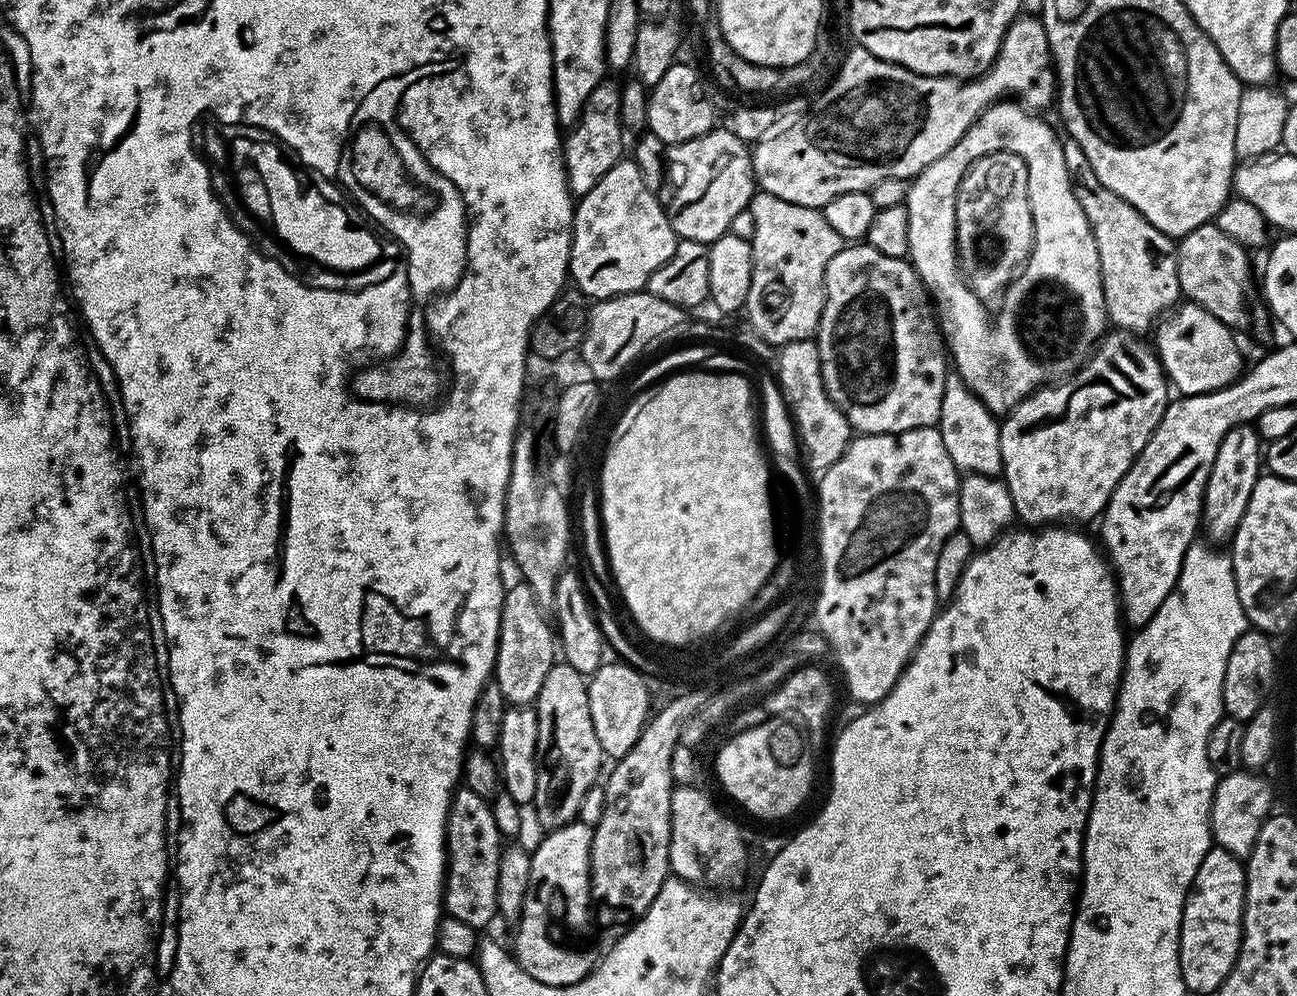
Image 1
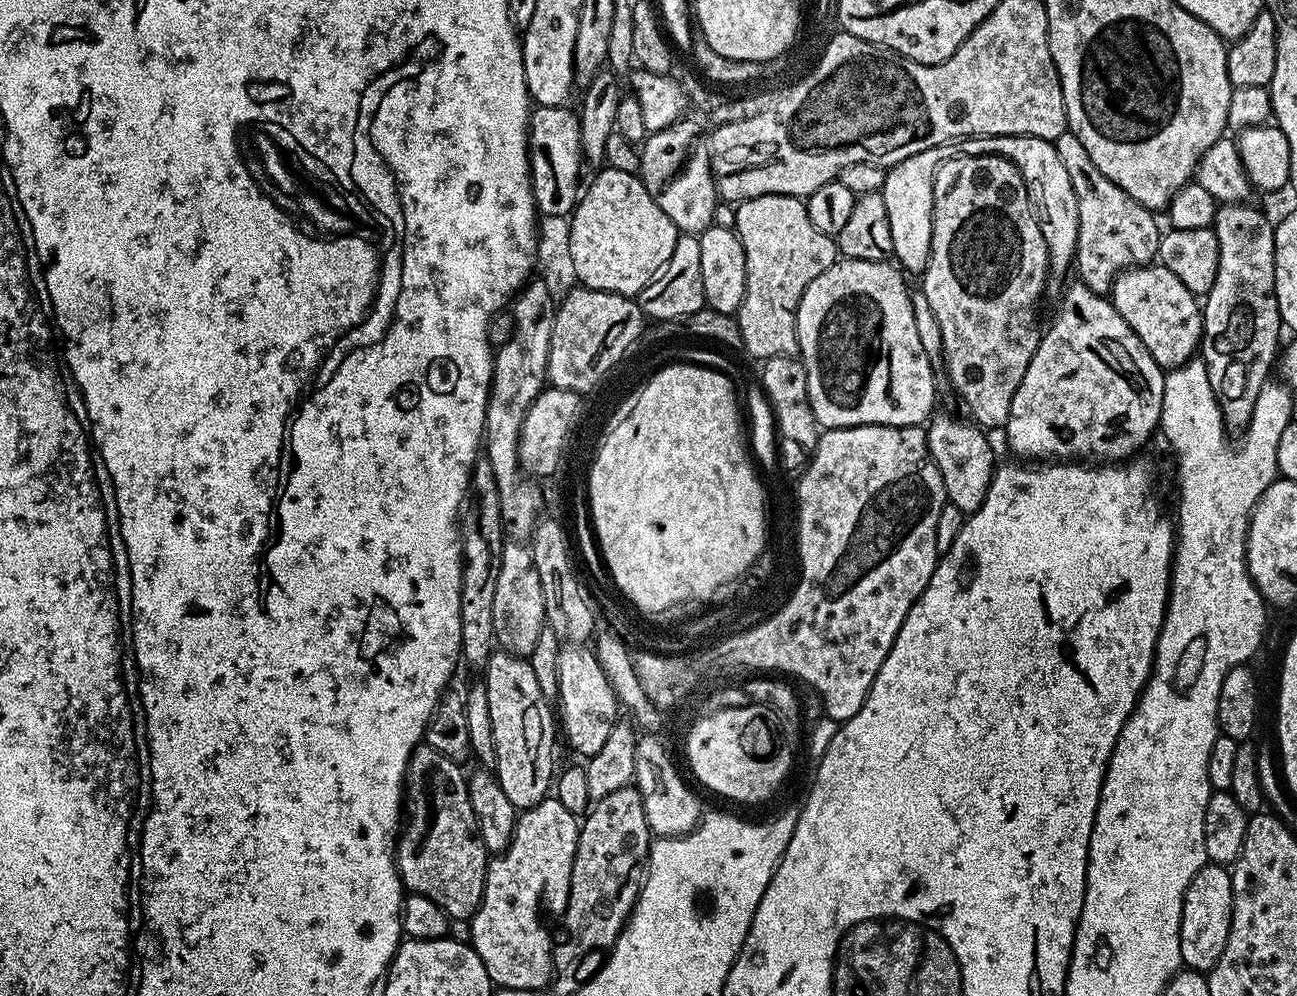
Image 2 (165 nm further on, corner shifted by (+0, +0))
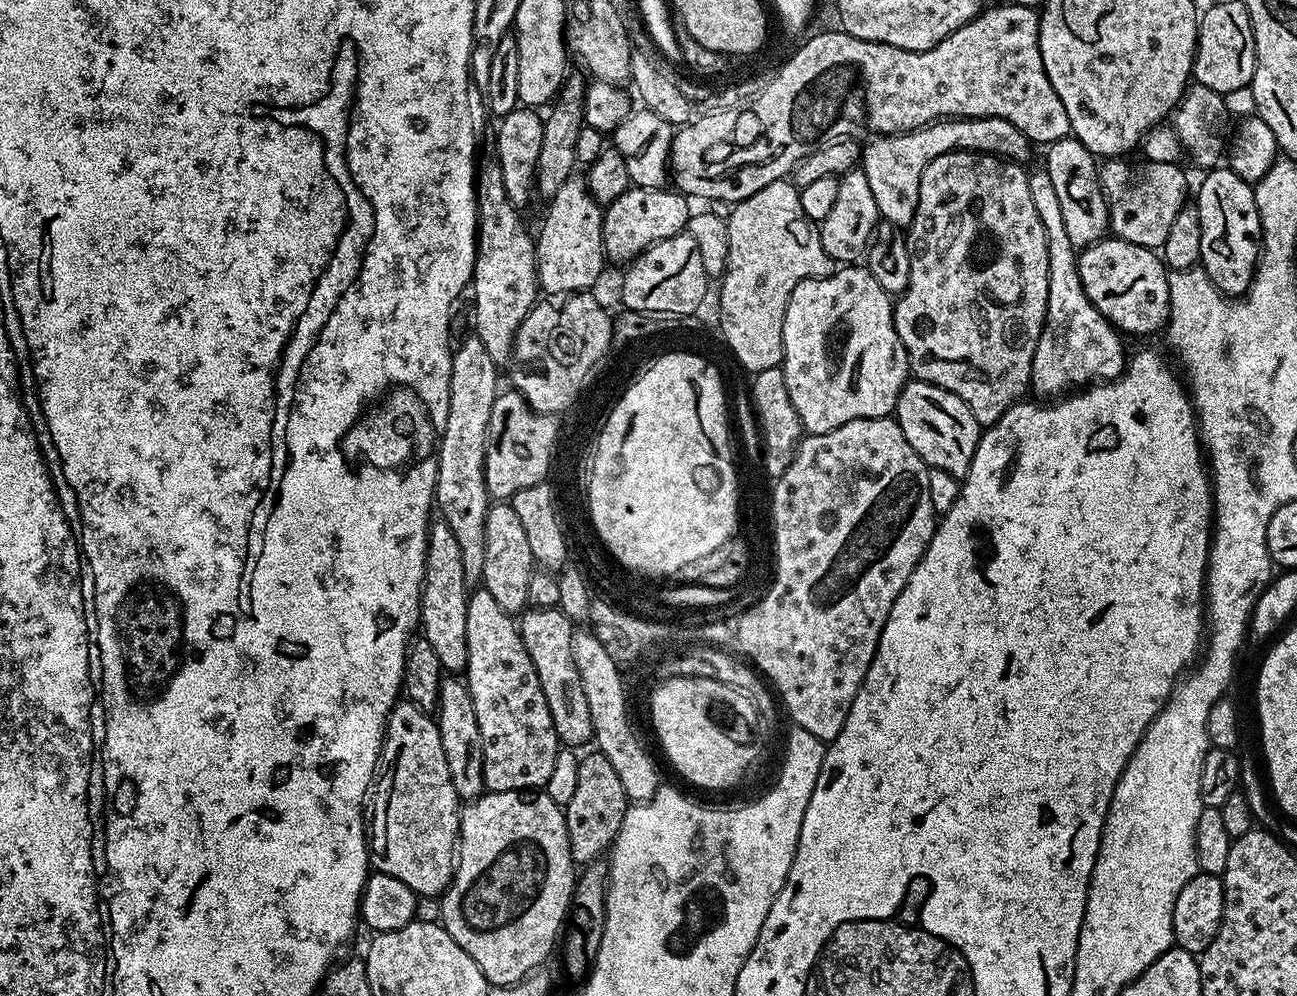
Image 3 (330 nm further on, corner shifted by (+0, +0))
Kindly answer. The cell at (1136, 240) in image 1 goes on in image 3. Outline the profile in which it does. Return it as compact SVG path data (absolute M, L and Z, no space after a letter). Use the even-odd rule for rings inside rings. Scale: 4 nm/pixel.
M1070 135L1058 142L1047 145L1043 171L1050 174L1050 182L1058 194L1058 203L1062 208L1062 219L1066 224L1066 235L1077 250L1083 250L1105 239L1109 231L1108 207L1104 201L1104 191L1100 188L1100 174L1097 157L1091 150Z

